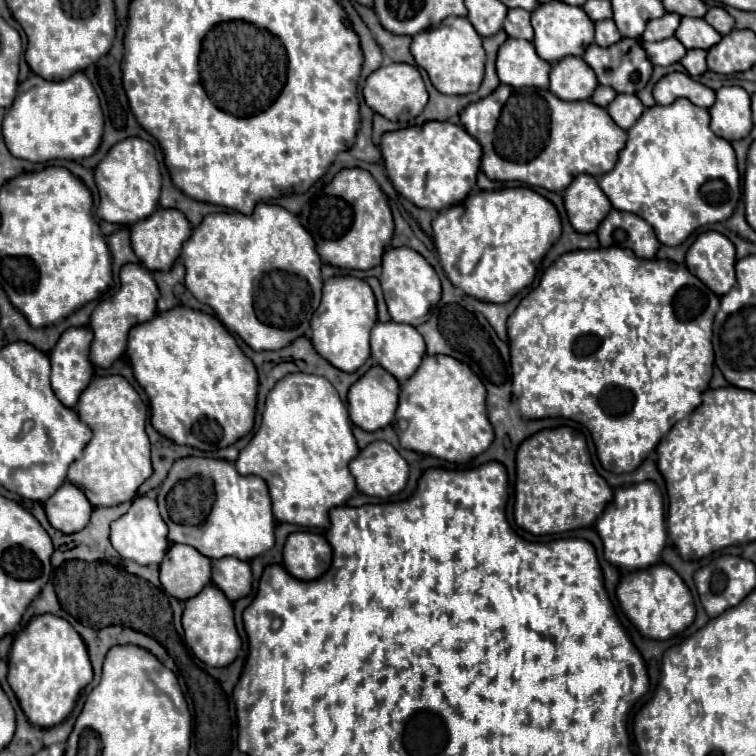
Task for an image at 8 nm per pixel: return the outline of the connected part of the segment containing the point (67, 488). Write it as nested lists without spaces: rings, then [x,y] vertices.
[[[64,482],[44,502],[44,510],[50,524],[64,534],[80,532],[80,528],[88,524],[92,508],[94,506],[88,504],[88,498],[84,496],[84,492],[80,492],[80,488],[76,488],[70,482]]]

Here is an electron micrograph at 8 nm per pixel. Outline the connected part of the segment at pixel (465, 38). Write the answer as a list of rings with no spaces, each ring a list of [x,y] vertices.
[[[450,16],[446,18],[438,28],[432,28],[428,32],[416,34],[412,38],[412,56],[422,66],[434,88],[442,94],[470,94],[480,88],[480,82],[484,78],[484,62],[486,54],[482,48],[482,38],[472,28],[468,18]]]

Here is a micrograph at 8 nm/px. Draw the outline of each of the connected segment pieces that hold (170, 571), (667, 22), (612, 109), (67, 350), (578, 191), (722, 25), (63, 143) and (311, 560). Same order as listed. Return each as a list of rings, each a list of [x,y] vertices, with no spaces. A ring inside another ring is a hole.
[[[172,544],[160,564],[160,582],[176,600],[188,600],[210,584],[210,560],[186,544]]]
[[[664,14],[662,18],[656,18],[656,20],[648,22],[648,26],[642,34],[642,40],[658,42],[658,40],[672,38],[678,26],[680,26],[680,16],[678,14]]]
[[[618,94],[606,110],[622,130],[628,130],[642,116],[644,106],[634,94]]]
[[[88,326],[68,328],[50,352],[52,390],[66,408],[74,408],[84,388],[92,382],[94,368],[88,360],[90,342],[92,330]]]
[[[580,174],[564,192],[564,206],[572,228],[580,234],[596,232],[600,220],[612,210],[610,200],[600,190],[594,176]]]
[[[718,6],[710,8],[708,14],[704,16],[704,20],[706,20],[716,32],[720,32],[722,36],[726,36],[728,32],[734,30],[734,18],[732,18],[724,8],[718,8]]]
[[[76,72],[60,82],[50,82],[30,74],[18,86],[18,96],[8,108],[2,124],[2,136],[12,156],[28,162],[84,160],[98,150],[102,132],[104,114],[100,100],[84,72]]]
[[[294,532],[284,544],[284,568],[298,580],[316,580],[332,564],[332,548],[322,534]]]

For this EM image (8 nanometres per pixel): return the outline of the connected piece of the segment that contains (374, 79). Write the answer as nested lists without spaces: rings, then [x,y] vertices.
[[[390,64],[390,66],[382,66],[382,68],[374,70],[366,78],[362,94],[364,94],[366,104],[374,112],[382,114],[384,118],[388,118],[392,122],[408,122],[408,120],[416,118],[428,102],[428,92],[426,92],[424,80],[420,76],[420,72],[416,70],[416,66],[410,66],[410,64]]]

